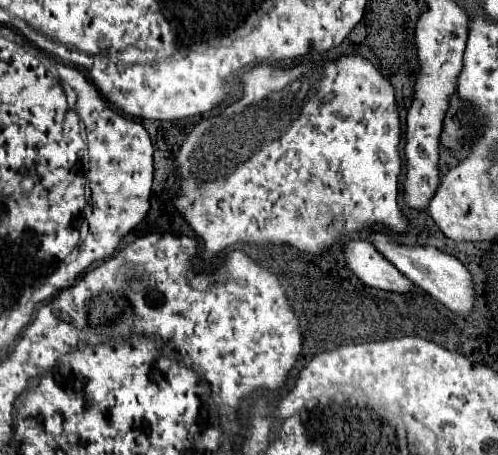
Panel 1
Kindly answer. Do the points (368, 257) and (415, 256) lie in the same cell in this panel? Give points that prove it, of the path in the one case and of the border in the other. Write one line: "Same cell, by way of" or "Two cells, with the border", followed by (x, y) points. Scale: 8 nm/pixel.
Two cells, with the border (371, 242), (386, 259), (390, 260), (390, 263), (394, 264), (394, 267), (400, 273), (409, 277), (416, 287)

